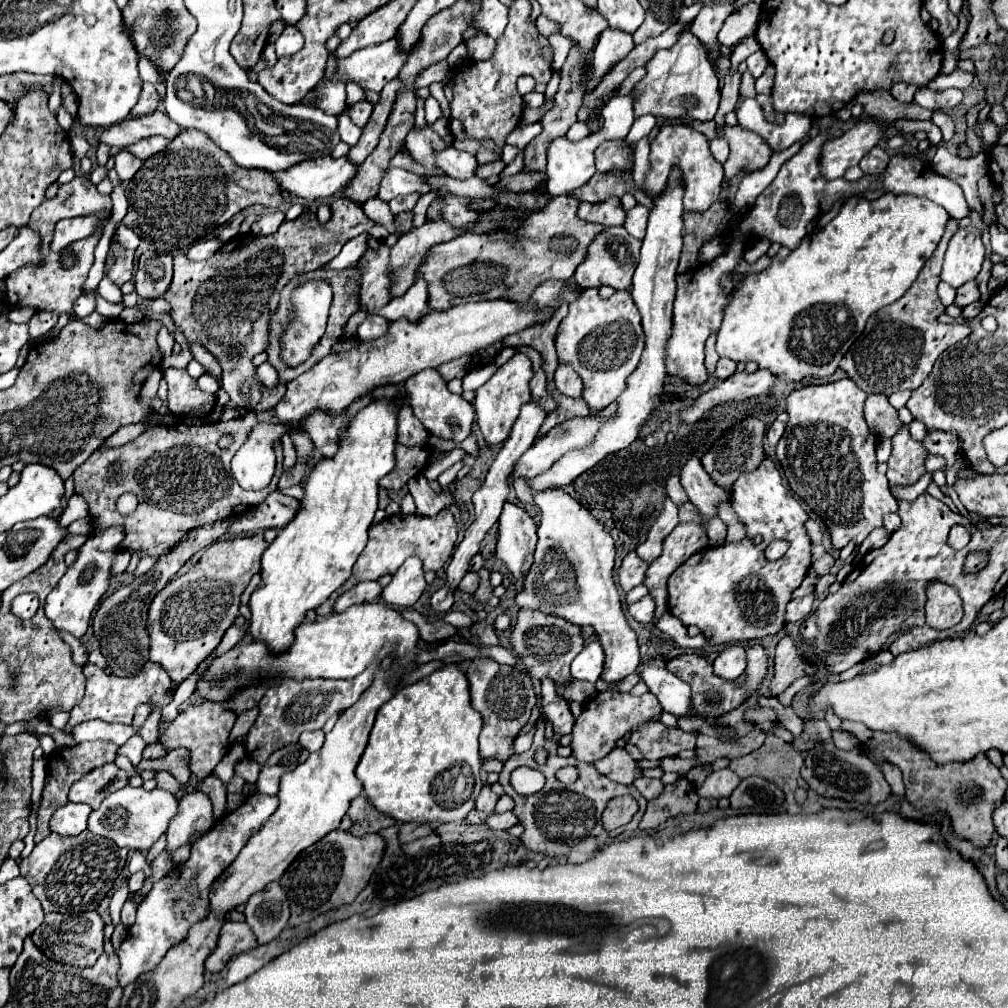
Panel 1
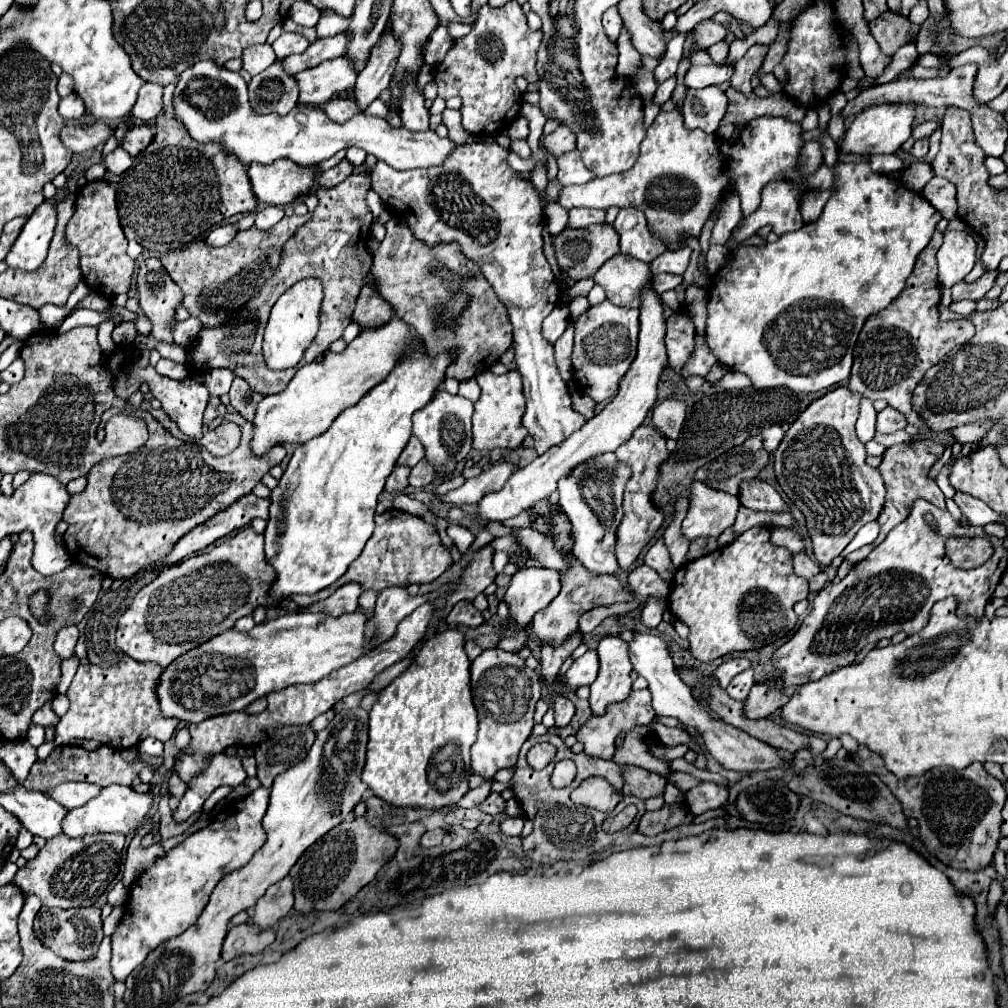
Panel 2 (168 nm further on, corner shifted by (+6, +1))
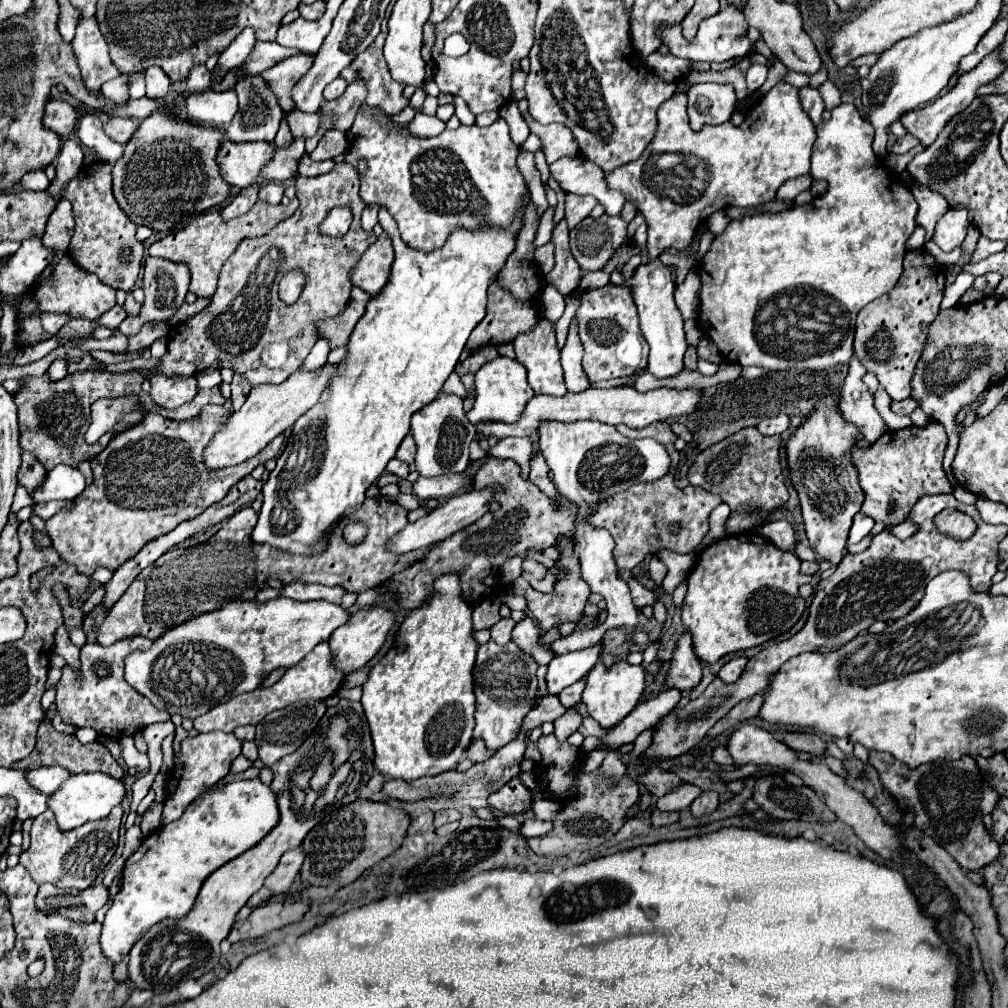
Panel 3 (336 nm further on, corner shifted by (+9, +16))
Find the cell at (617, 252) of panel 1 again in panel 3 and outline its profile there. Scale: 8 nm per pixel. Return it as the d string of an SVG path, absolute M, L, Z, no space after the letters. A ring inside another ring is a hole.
M639 264L629 278L623 276L623 268L615 268L611 274L611 282L617 286L627 286L633 292L633 300L639 308L641 332L651 348L647 370L657 378L669 378L683 368L683 354L687 350L687 340L683 330L683 318L675 304L675 284L671 280L671 272L667 266L663 266L663 272L653 272L653 268L661 270L661 266Z

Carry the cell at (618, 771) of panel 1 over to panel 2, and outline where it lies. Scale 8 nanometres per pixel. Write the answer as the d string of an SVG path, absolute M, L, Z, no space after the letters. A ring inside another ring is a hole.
M624 767L624 777L626 777L624 793L640 797L640 799L650 799L650 797L662 795L664 787L666 787L664 777L650 773L646 769L640 769L640 767Z

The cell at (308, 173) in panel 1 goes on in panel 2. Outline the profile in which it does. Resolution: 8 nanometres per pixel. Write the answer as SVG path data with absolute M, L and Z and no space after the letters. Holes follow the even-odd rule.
M278 159L276 163L270 163L270 165L250 163L246 173L248 173L248 179L250 179L250 185L252 185L256 199L260 203L268 203L268 205L288 205L296 197L306 195L316 181L314 167L300 167L300 165L292 163L290 159Z

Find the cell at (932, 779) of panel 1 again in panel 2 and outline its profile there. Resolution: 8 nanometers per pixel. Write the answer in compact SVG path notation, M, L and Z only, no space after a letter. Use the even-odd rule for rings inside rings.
M860 745L850 759L868 773L880 775L896 799L900 799L904 813L918 819L922 829L920 839L944 865L964 871L982 871L992 863L994 849L1000 841L1000 811L1006 803L1006 791L998 779L992 779L992 775L984 771L982 763L972 763L962 771L938 767L922 777L900 779L884 767L880 755L868 751L864 745Z

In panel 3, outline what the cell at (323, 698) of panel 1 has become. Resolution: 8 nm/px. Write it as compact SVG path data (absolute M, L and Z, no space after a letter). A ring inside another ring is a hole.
M321 642L311 654L307 654L295 668L289 668L279 682L275 682L269 688L257 688L249 694L239 694L231 698L225 704L215 706L207 714L199 716L193 720L197 732L211 732L211 730L221 730L221 732L233 732L237 726L245 724L257 724L261 722L269 712L285 708L297 700L325 700L333 696L339 690L339 684L343 682L343 672L333 664L333 654L327 642Z

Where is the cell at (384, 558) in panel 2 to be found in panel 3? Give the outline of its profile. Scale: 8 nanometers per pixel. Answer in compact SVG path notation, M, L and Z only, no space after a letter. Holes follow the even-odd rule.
M385 496L367 498L363 508L355 514L343 518L331 532L329 548L321 556L291 556L281 550L275 550L269 544L257 544L251 540L251 532L257 524L257 514L251 508L243 508L235 512L223 528L217 530L207 542L189 548L173 548L165 552L157 562L149 564L127 588L127 592L113 604L103 626L99 628L97 642L103 646L111 646L125 636L149 636L149 640L157 640L165 630L191 620L193 616L201 616L205 612L217 610L221 604L231 600L253 600L257 592L267 584L269 578L277 578L283 584L291 582L307 582L307 584L323 584L323 586L343 586L347 592L365 592L389 580L393 572L401 572L401 568L409 568L415 560L425 556L429 548L421 548L421 552L407 552L405 556L393 556L387 552L385 544L389 536L395 536L407 524L407 510L399 506L395 500L387 500ZM347 522L363 522L367 528L365 540L359 544L349 544L343 538L343 528Z

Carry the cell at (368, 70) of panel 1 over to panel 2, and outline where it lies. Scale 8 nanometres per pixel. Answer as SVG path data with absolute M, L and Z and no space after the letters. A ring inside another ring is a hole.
M338 57L318 67L304 69L296 73L294 79L300 89L298 103L322 105L332 97L346 97L346 91L354 87L356 71L352 71L352 65L344 57Z

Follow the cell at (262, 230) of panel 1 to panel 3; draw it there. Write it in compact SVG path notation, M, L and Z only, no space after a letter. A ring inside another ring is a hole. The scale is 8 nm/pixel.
M269 182L265 186L259 188L259 198L265 200L267 204L279 204L281 198L283 198L283 186L281 184L275 184L275 182Z

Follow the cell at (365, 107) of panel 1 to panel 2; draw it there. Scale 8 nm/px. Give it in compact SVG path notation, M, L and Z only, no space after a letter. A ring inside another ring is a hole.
M336 97L336 99L330 99L324 107L324 113L338 121L338 123L344 123L344 119L350 119L352 115L358 113L358 107L356 107L356 101L352 97Z

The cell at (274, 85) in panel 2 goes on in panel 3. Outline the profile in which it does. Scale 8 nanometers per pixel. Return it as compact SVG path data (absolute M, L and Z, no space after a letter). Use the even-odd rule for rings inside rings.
M257 74L257 76L241 76L237 86L235 86L235 92L239 96L239 110L233 116L231 124L227 126L227 138L233 140L233 142L273 140L285 112L277 104L277 96L273 96L273 92L269 92L269 88L265 88L265 82L261 80L261 74Z

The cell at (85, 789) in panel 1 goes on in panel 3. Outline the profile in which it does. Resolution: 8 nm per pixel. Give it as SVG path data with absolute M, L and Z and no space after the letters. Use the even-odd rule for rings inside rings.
M57 766L27 770L27 780L43 794L53 794L69 776L71 774L65 772L65 768L57 768Z

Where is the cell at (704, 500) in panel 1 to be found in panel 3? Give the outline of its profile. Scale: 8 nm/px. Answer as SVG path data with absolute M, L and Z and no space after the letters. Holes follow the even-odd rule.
M721 502L721 504L711 512L709 522L711 522L711 530L713 530L713 540L705 540L705 542L703 542L703 546L713 544L713 542L717 542L719 538L723 538L723 536L725 536L723 526L725 526L725 520L727 520L727 516L729 516L729 514L731 514L731 512L729 512L729 506L727 506L725 502Z

